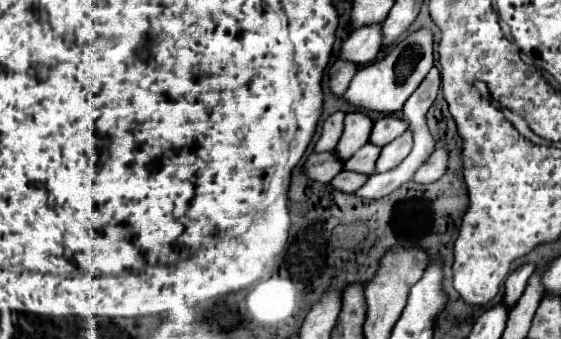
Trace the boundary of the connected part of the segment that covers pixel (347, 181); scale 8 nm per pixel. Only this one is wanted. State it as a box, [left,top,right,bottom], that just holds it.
[330,172,366,192]

